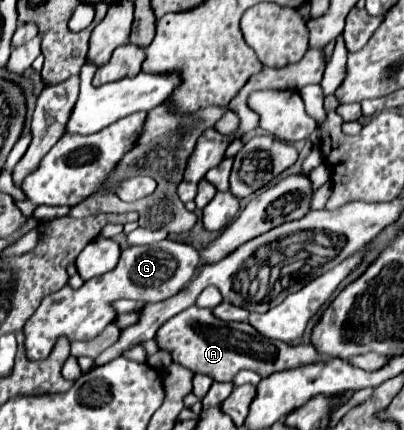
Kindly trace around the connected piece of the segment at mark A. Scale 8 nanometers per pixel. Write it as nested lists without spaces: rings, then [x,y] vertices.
[[[193,305],[163,323],[155,335],[155,341],[161,351],[171,353],[173,363],[185,365],[193,373],[209,375],[213,381],[219,383],[233,381],[233,377],[241,369],[255,371],[261,379],[265,379],[277,371],[297,369],[309,363],[323,361],[323,357],[311,345],[289,345],[267,339],[263,335],[259,335],[257,339],[257,335],[259,333],[249,323],[225,323],[213,317],[211,309],[201,309]]]

